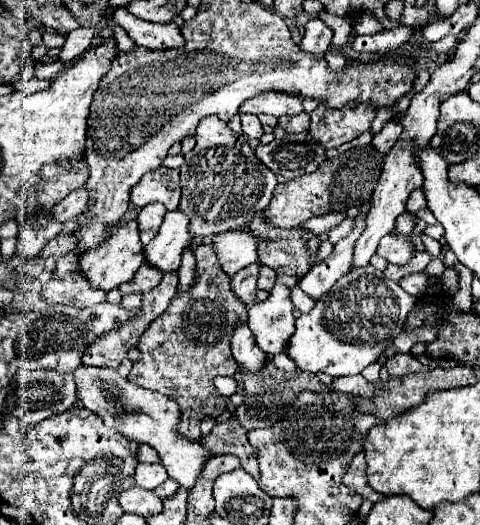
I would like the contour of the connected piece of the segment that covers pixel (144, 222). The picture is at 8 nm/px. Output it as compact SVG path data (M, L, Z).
M145 205L145 209L141 209L139 217L137 217L137 223L139 223L139 229L159 229L161 223L163 223L163 217L165 217L165 205Z

